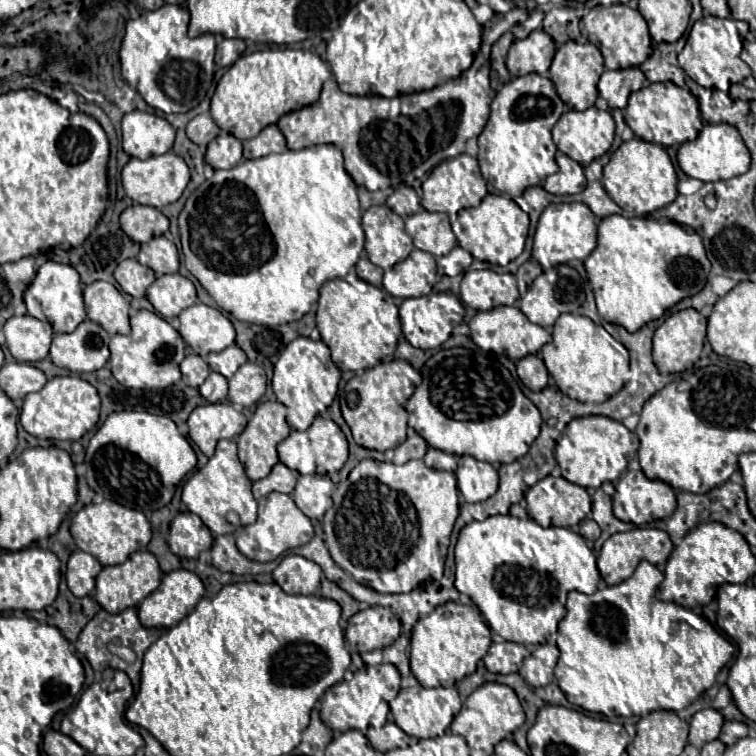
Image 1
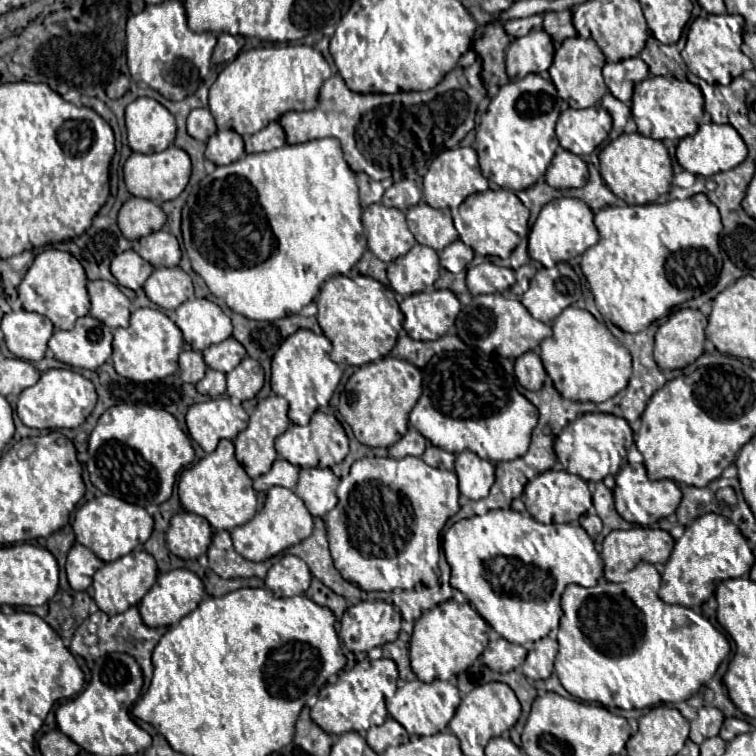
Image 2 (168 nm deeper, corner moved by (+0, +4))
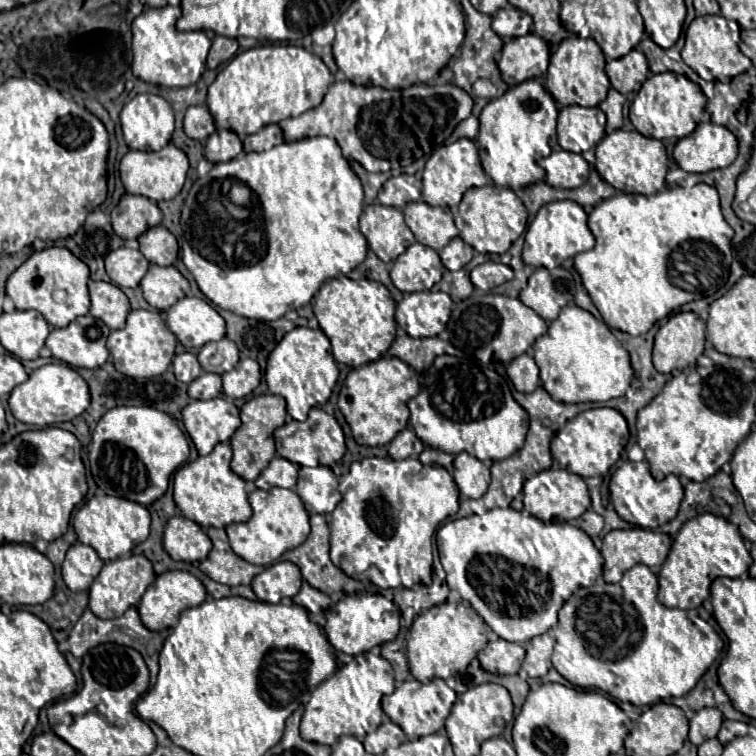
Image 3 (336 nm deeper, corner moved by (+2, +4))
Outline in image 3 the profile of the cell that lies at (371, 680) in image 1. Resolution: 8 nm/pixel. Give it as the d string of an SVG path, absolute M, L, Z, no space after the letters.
M371 652L359 654L353 658L353 662L341 666L331 678L321 682L313 694L309 704L305 706L305 714L301 720L301 736L311 742L319 744L335 744L339 736L351 734L359 740L369 732L369 728L379 724L381 718L381 698L385 694L391 694L395 690L393 686L393 668L391 664L375 656Z

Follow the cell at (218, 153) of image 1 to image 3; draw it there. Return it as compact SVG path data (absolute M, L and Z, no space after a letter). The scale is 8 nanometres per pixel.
M215 130L205 144L205 158L209 162L227 162L233 160L243 150L239 136L231 130Z

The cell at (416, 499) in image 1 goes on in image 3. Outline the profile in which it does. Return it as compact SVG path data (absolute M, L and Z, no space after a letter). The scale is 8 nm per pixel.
M363 458L353 462L349 474L341 478L339 492L343 500L331 512L331 562L349 578L369 580L379 588L411 588L413 584L431 584L431 550L437 526L459 510L459 490L443 466L425 466L417 458Z

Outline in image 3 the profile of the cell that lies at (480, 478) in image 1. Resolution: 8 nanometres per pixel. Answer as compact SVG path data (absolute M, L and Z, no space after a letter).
M461 452L455 456L453 466L455 466L455 472L453 472L455 484L463 496L481 498L487 492L491 474L481 460L477 460L467 452Z

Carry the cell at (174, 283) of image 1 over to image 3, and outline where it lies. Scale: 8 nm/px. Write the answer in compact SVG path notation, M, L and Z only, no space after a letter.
M151 264L141 282L143 298L157 310L171 308L177 300L191 296L187 278L173 266L155 266Z

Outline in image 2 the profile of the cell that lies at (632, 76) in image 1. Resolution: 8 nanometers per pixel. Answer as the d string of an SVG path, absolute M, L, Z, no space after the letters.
M635 56L615 64L605 64L603 76L605 76L605 84L609 92L621 102L627 102L633 96L635 84L639 84L641 80L649 76L649 68L639 56Z

